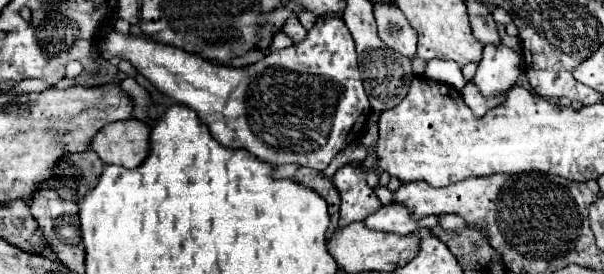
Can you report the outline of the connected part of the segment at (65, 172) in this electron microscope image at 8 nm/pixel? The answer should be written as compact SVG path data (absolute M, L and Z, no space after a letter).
M93 150L63 154L51 168L47 186L55 190L63 200L79 202L87 190L91 190L101 174L103 162Z

